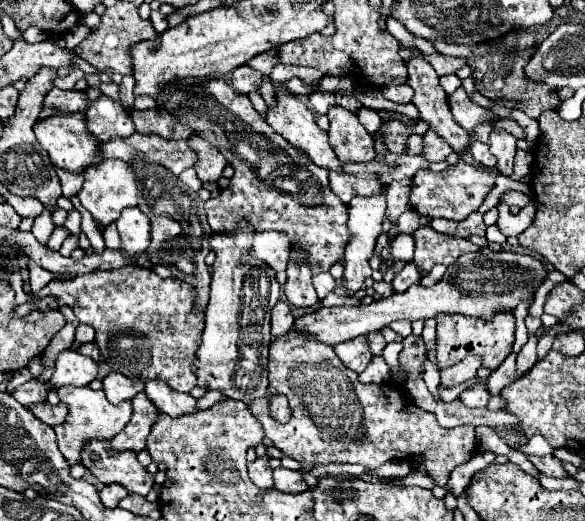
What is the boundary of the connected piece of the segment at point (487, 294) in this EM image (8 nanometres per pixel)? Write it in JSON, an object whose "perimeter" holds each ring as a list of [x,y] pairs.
{"perimeter":[[[499,251],[491,255],[479,253],[465,253],[457,259],[455,265],[449,265],[443,279],[437,281],[433,287],[411,285],[405,293],[391,295],[371,305],[357,305],[357,307],[321,307],[313,313],[295,319],[297,331],[307,331],[315,335],[319,341],[337,345],[341,341],[355,339],[359,335],[369,335],[381,331],[393,321],[415,321],[415,319],[429,319],[437,317],[439,313],[453,315],[469,315],[475,319],[491,321],[497,313],[513,311],[519,303],[535,299],[535,291],[547,279],[551,271],[551,263],[541,261],[527,253],[513,253],[513,251]]]}

